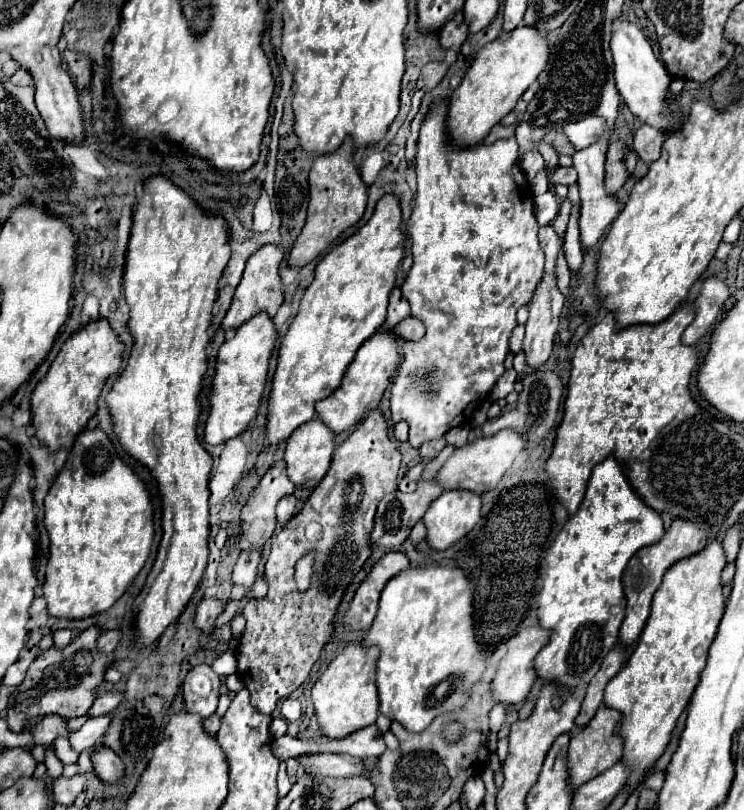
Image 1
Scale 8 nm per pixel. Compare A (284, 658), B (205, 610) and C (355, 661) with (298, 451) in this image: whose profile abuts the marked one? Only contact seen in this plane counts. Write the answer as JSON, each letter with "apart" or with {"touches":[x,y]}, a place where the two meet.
{"A":{"touches":[326,470]},"B":"apart","C":"apart"}

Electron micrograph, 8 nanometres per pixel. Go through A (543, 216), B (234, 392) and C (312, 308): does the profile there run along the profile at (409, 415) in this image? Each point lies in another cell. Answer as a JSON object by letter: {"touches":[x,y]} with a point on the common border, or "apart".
{"A":{"touches":[534,212]},"B":"apart","C":{"touches":[406,235]}}

